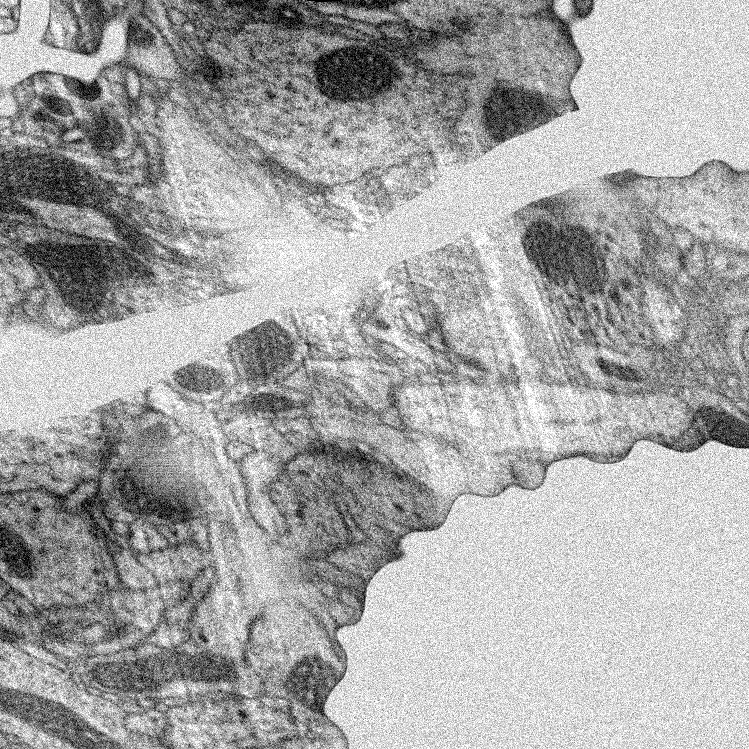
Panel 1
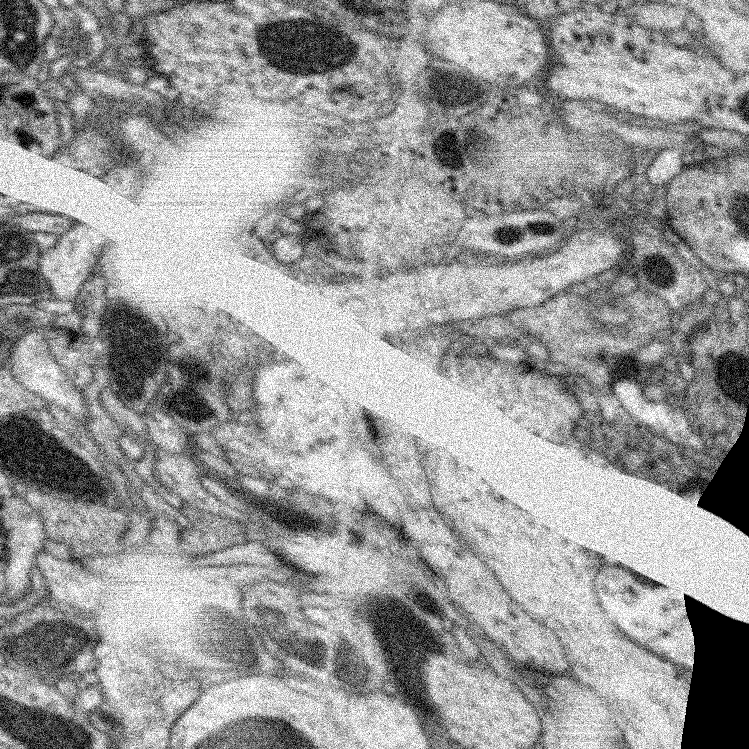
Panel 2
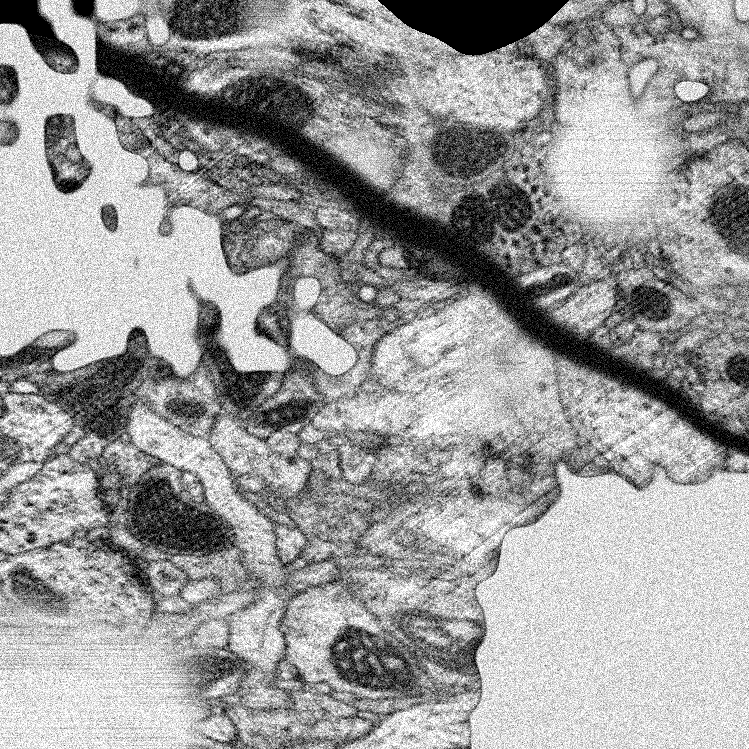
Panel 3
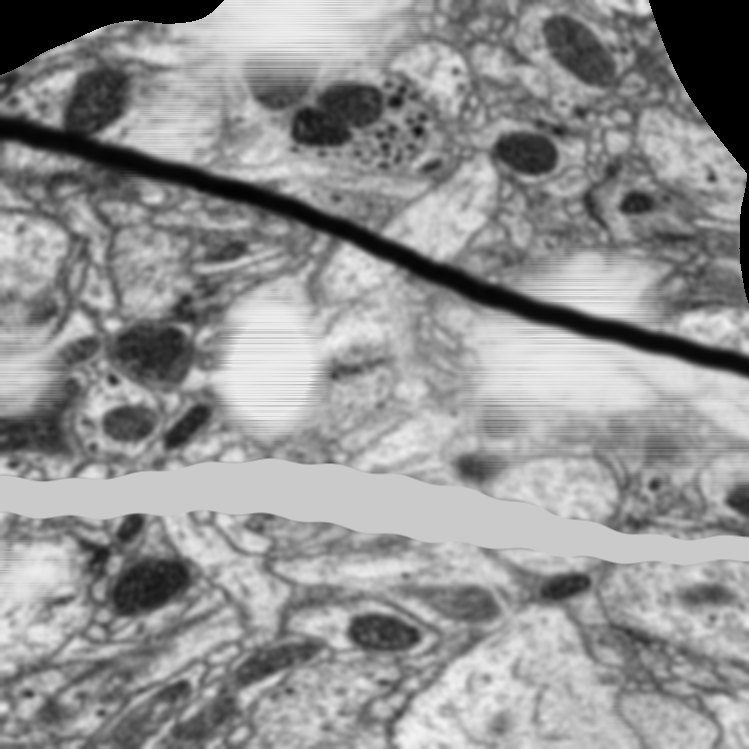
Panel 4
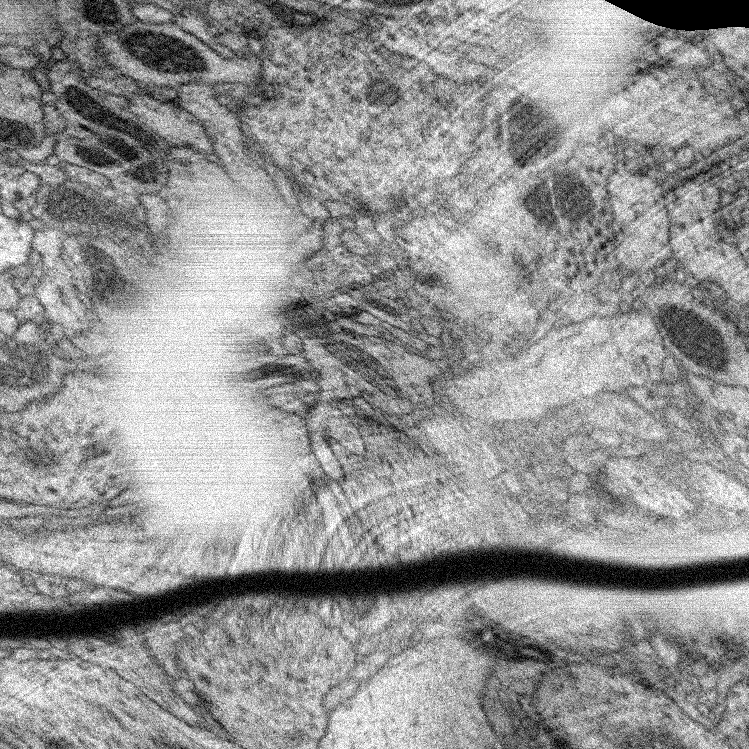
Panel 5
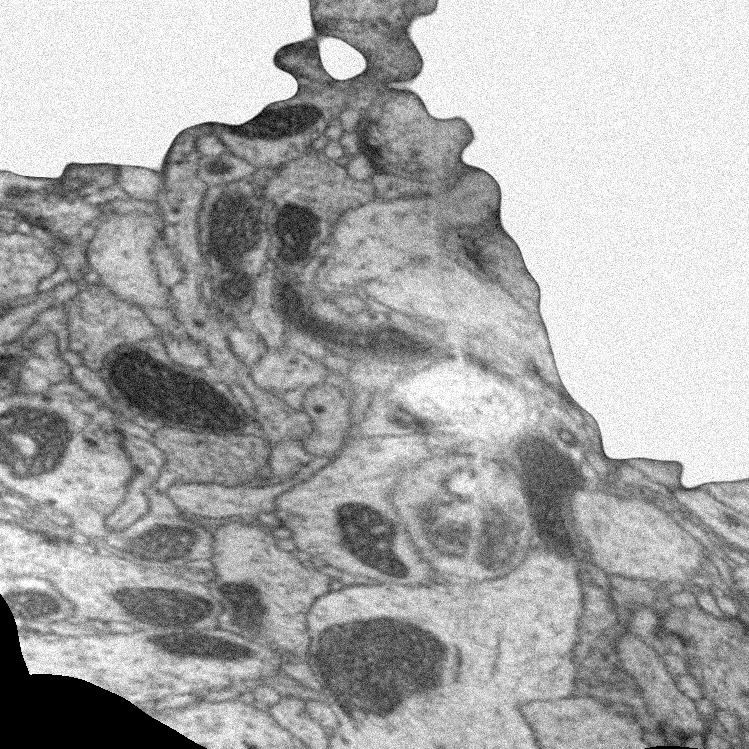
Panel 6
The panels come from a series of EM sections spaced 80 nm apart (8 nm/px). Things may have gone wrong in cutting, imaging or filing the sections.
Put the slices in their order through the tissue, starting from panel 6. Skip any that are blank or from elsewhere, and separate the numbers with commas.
6, 2, 3, 1, 4, 5

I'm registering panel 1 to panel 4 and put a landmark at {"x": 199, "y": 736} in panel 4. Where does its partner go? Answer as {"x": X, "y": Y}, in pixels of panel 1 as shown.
{"x": 116, "y": 687}

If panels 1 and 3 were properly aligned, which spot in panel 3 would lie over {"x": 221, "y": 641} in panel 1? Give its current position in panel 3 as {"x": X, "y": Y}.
{"x": 257, "y": 638}

